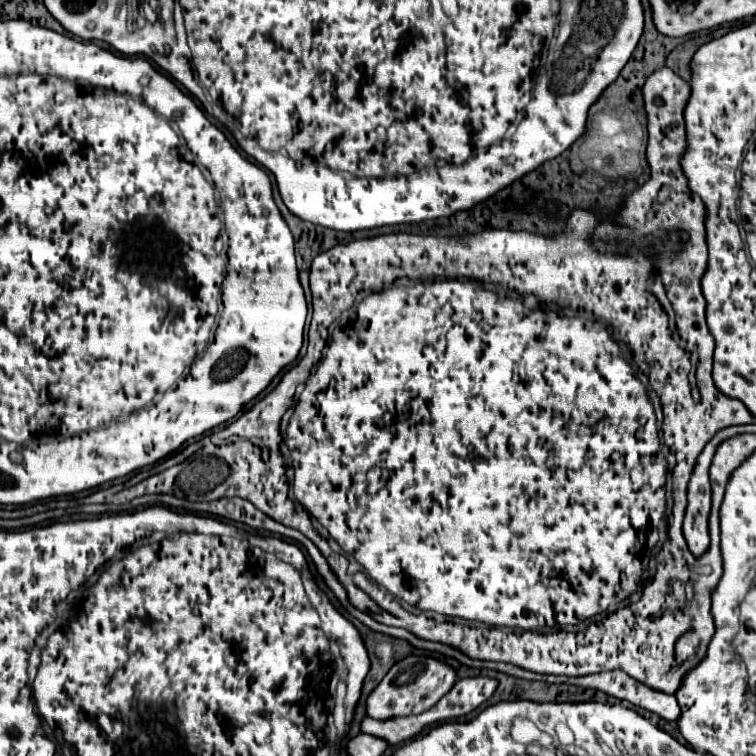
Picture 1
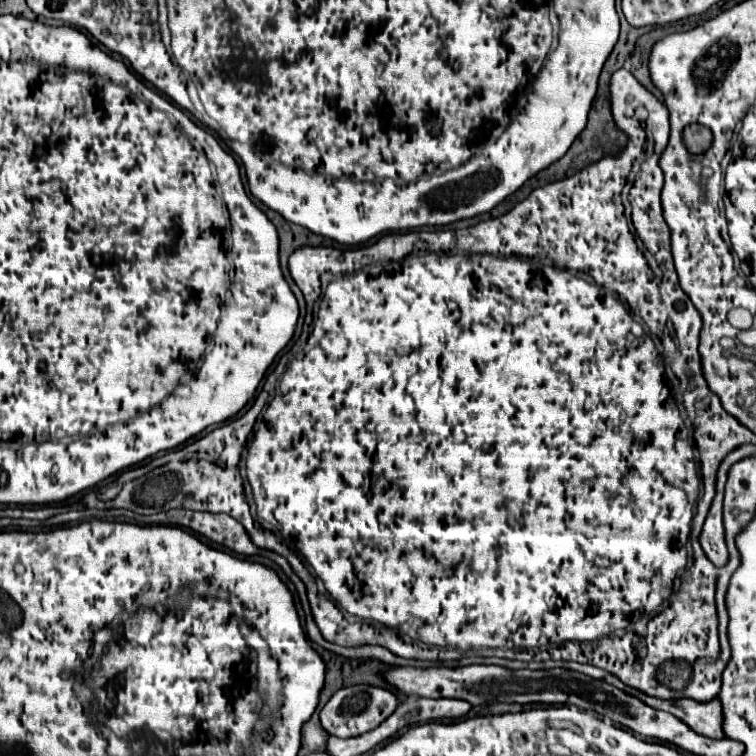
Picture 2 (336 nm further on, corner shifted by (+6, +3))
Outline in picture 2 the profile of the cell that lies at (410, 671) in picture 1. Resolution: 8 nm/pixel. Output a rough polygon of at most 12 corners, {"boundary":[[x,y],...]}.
{"boundary":[[341,688],[319,712],[329,736],[377,728],[395,708],[385,688]]}

